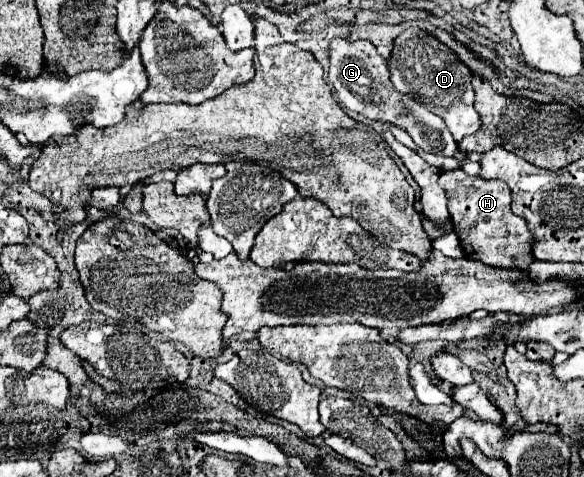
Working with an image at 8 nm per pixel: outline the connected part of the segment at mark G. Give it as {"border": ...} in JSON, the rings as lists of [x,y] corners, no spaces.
{"border":[[[337,37],[337,39],[333,39],[329,53],[331,53],[329,81],[331,81],[333,89],[337,91],[337,97],[343,103],[343,107],[347,107],[367,119],[401,127],[403,131],[407,131],[411,135],[411,139],[417,143],[417,147],[423,149],[425,153],[451,157],[457,151],[457,143],[453,141],[445,121],[441,117],[433,115],[419,101],[411,99],[409,95],[399,93],[393,87],[393,83],[389,79],[391,73],[371,41],[361,39],[361,41],[351,43],[343,37]]]}

